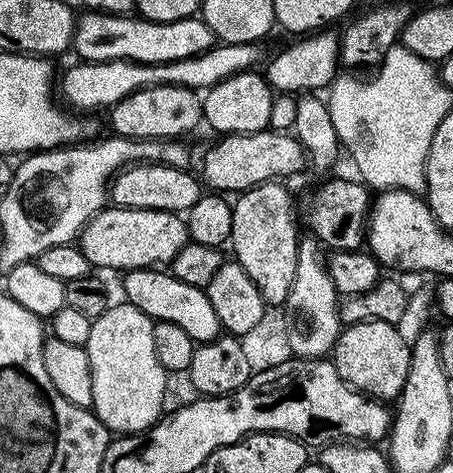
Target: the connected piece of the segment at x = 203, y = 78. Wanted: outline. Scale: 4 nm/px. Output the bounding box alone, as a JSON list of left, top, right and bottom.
[58,41,264,111]

